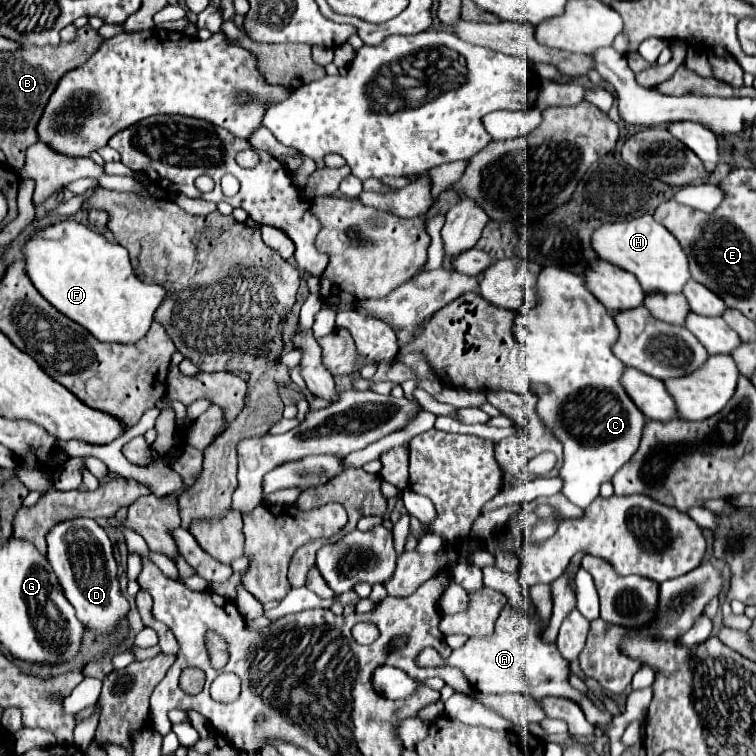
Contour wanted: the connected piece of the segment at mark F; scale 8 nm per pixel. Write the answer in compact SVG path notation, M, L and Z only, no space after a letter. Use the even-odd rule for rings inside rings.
M59 220L51 226L43 226L23 244L21 250L25 256L25 274L41 296L101 342L137 342L149 330L153 314L165 298L163 286L145 284L135 276L129 252L123 246L109 242L103 234L97 234L89 226L75 220Z

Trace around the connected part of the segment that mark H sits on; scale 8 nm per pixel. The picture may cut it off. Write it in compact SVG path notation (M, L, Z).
M651 214L635 218L631 222L611 222L599 226L591 236L591 248L599 258L631 272L637 276L641 288L649 292L681 292L689 276L689 262L685 260L685 252L677 238L661 224L653 220Z

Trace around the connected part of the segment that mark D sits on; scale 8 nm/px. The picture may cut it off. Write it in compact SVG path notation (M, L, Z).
M73 518L53 526L47 534L47 560L53 566L67 600L77 610L83 626L107 634L119 618L129 612L129 602L121 596L117 582L117 564L113 544L105 530L91 518Z

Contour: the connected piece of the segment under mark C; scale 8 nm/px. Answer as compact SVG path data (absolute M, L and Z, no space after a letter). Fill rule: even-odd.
M545 266L537 276L537 306L527 314L519 314L513 320L513 338L517 340L519 356L523 356L523 368L527 370L533 382L549 384L551 392L543 394L537 402L537 412L543 422L553 430L557 440L563 444L565 462L561 468L563 478L563 494L569 502L579 508L587 508L597 496L599 486L609 482L613 474L631 460L631 456L639 448L641 430L645 424L645 416L641 416L639 408L629 400L627 392L621 390L621 372L623 362L611 352L613 340L617 340L617 326L613 322L613 314L585 288L583 278L561 270L557 266Z

